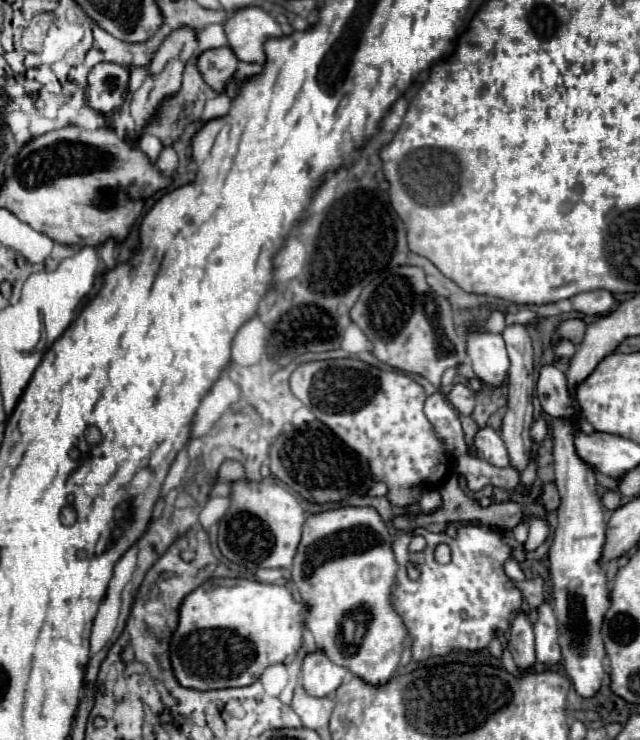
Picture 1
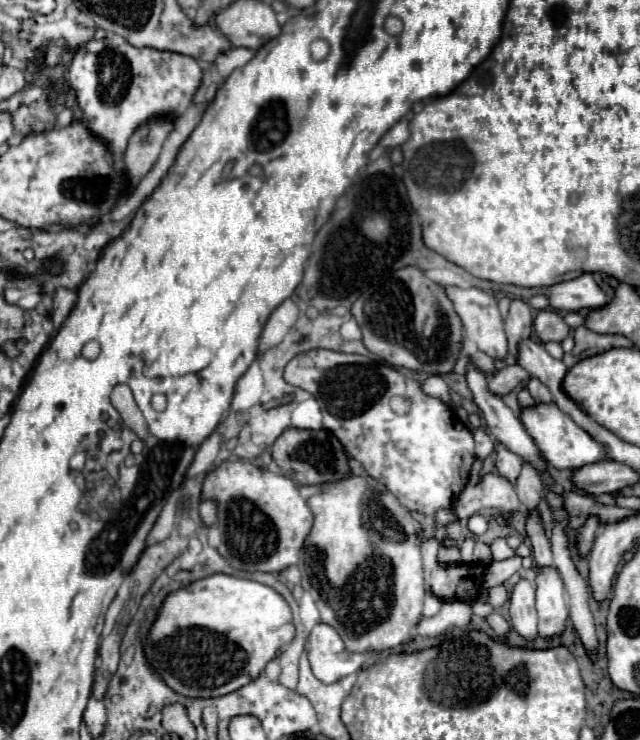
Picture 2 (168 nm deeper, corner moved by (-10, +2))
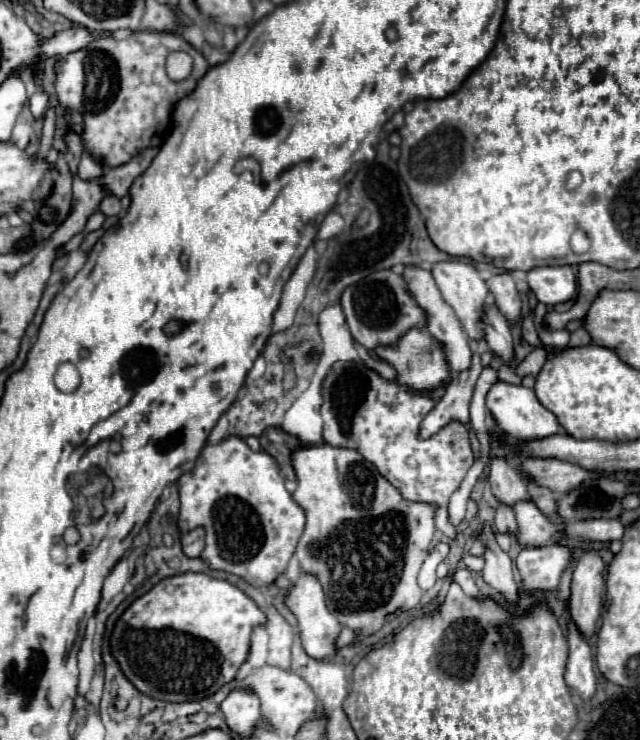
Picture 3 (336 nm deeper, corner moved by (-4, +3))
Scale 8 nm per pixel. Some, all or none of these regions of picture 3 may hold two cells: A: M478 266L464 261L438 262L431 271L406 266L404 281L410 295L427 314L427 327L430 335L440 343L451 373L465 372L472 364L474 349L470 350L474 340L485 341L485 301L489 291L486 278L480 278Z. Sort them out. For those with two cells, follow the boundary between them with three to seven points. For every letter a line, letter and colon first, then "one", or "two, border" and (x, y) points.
A: two, border (431, 271), (430, 273), (439, 294), (451, 308), (461, 328), (472, 342)

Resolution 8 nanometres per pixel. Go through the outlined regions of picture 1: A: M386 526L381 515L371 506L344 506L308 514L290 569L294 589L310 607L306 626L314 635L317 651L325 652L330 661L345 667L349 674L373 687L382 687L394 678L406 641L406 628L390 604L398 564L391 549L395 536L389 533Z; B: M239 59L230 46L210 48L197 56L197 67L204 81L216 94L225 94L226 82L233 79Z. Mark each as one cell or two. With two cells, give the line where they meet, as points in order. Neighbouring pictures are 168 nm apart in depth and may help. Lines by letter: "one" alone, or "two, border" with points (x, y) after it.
A: one
B: one

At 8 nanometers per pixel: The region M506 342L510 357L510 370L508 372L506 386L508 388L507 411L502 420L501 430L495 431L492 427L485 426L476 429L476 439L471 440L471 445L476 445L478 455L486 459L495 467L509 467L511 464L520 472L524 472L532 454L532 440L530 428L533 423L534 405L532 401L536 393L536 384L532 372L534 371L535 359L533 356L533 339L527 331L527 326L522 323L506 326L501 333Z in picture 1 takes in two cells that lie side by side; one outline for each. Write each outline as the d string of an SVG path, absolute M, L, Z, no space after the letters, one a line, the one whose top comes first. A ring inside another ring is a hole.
M522 323L506 326L501 333L506 342L508 355L510 357L510 370L508 372L506 386L508 388L507 411L502 420L502 428L499 433L504 440L508 450L511 464L520 472L524 472L532 454L532 440L530 439L530 428L533 423L534 405L532 401L536 393L536 384L532 372L534 371L535 359L533 356L533 339L527 331L527 326Z
M485 426L476 429L476 439L471 440L471 445L476 445L478 455L486 459L495 467L509 467L511 465L510 456L504 440L499 431L492 427Z

